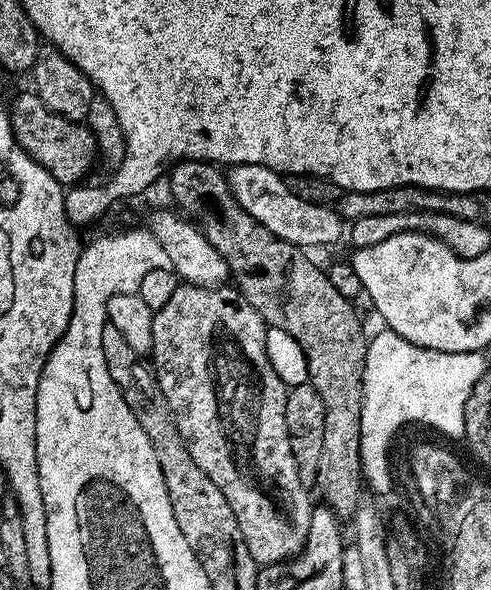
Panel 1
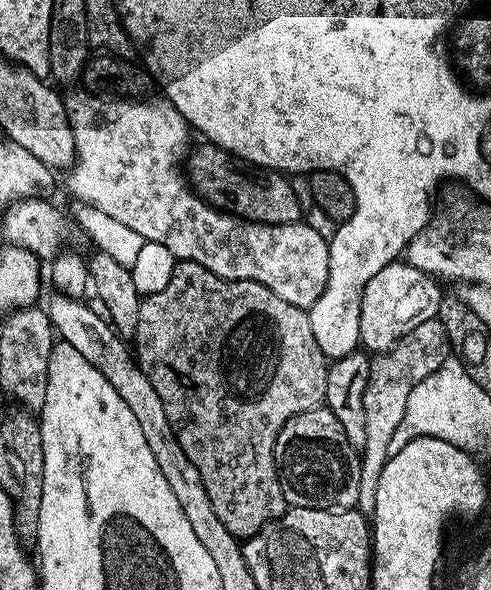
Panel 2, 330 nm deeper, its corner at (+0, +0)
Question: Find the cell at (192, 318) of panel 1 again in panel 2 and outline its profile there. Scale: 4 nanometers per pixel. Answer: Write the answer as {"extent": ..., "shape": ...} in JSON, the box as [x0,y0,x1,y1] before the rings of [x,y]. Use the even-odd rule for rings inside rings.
{"extent":[134,260,330,538],"shape":[[[177,260],[170,283],[163,290],[158,290],[158,294],[150,294],[141,299],[134,343],[136,363],[140,365],[146,378],[150,378],[150,386],[158,390],[158,398],[162,398],[162,406],[166,410],[166,418],[170,418],[172,429],[186,458],[190,458],[190,462],[198,470],[206,486],[206,494],[210,494],[210,506],[214,506],[214,514],[222,518],[222,526],[226,526],[226,530],[230,530],[230,534],[238,538],[247,538],[258,534],[279,516],[285,515],[284,495],[280,489],[280,479],[276,477],[276,439],[282,426],[286,426],[290,418],[324,404],[330,363],[322,350],[318,350],[318,342],[314,338],[314,329],[310,327],[307,311],[286,302],[286,298],[278,298],[274,290],[253,280],[224,280],[218,274],[206,270],[206,266],[198,266],[198,262]]]}

